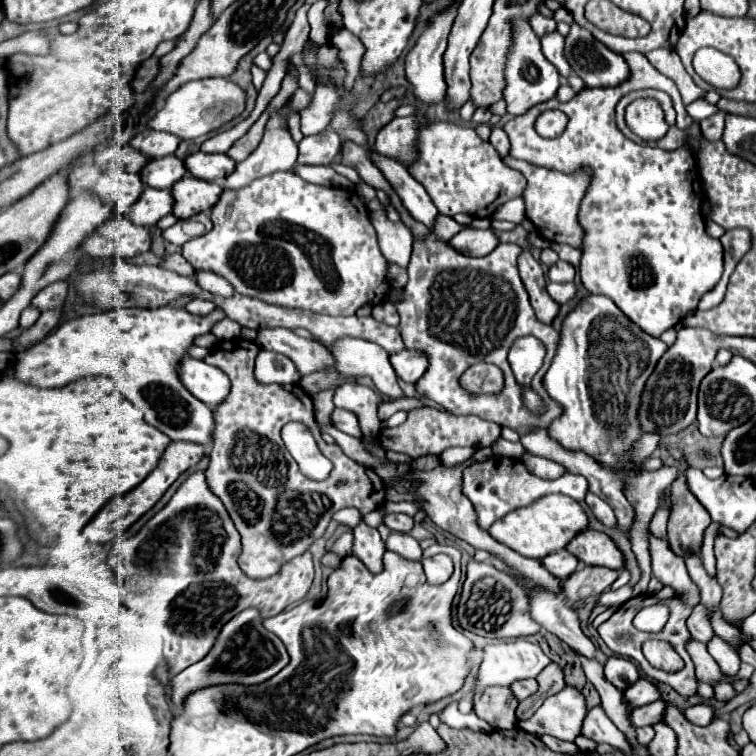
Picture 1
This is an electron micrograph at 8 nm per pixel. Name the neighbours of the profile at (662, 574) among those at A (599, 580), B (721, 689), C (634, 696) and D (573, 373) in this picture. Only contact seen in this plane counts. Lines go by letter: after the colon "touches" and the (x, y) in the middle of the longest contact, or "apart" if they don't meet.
A: apart
B: apart
C: apart
D: touches (650, 556)

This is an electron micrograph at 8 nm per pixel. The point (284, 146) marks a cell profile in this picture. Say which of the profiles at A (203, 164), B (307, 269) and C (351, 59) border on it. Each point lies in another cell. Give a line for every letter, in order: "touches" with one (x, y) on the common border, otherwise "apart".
A: touches (229, 174)
B: touches (258, 177)
C: apart

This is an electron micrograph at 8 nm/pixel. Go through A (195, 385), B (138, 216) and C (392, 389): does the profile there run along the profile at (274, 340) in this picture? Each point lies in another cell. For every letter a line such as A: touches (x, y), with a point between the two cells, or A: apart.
A: apart
B: apart
C: touches (331, 355)

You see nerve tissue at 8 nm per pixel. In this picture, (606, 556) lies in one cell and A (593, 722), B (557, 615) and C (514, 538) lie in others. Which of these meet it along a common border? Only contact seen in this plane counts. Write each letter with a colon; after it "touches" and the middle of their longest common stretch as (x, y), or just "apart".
A: apart
B: apart
C: touches (575, 536)

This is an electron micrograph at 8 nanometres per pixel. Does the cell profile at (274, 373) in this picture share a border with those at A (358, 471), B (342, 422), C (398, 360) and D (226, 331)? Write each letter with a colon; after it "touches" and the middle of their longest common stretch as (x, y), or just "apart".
A: touches (270, 383)
B: apart
C: apart
D: apart

